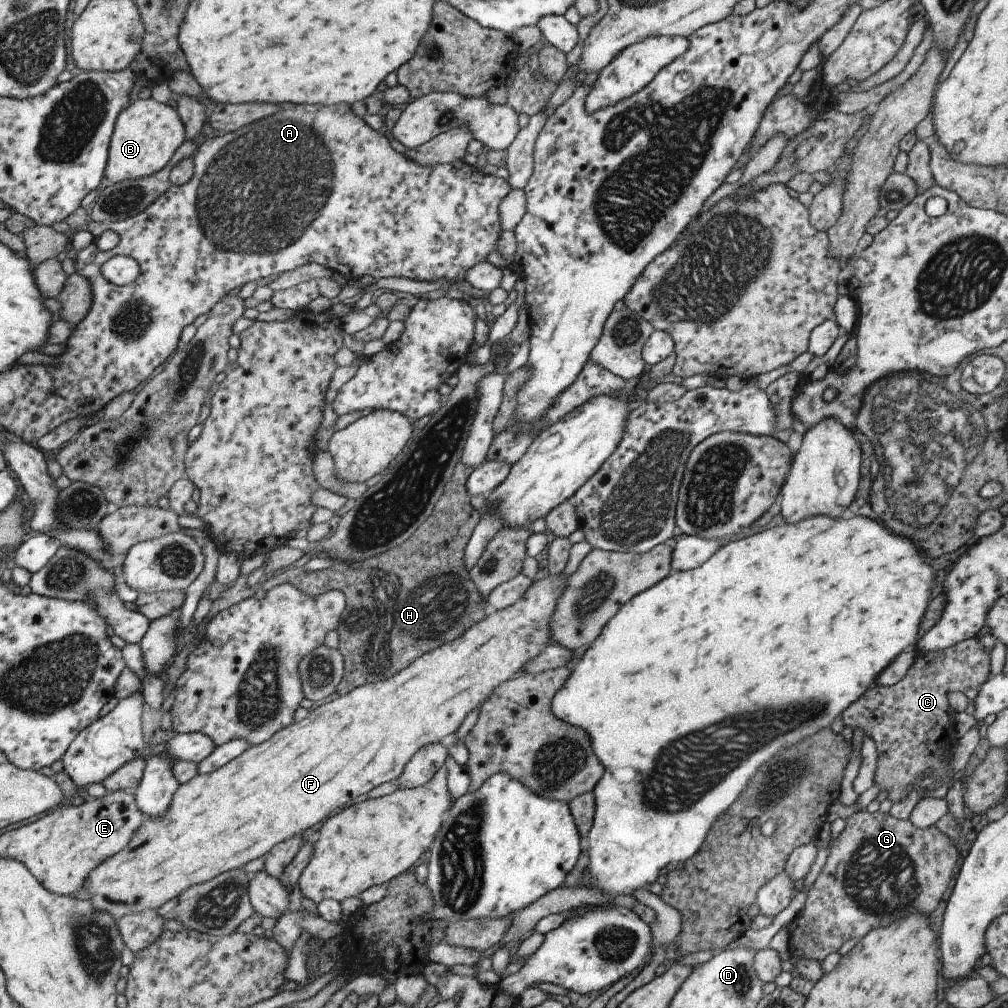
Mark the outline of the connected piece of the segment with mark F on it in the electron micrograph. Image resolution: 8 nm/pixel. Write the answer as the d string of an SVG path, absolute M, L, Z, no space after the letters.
M548 575L546 578L533 581L526 588L523 596L514 602L511 606L501 610L496 610L487 617L483 617L478 623L475 623L471 628L468 628L461 636L453 639L453 642L446 642L437 648L421 655L421 658L416 658L409 666L403 670L396 672L393 676L372 683L351 689L347 694L333 698L331 702L325 702L321 706L311 709L304 719L293 721L289 726L284 726L274 732L266 741L256 745L251 745L245 749L240 756L232 758L223 766L217 767L215 770L209 771L208 774L197 773L192 779L178 785L175 793L172 794L169 806L164 812L164 815L156 817L145 817L141 824L134 830L132 839L112 857L106 858L100 862L91 872L85 877L84 885L82 886L81 896L75 894L77 899L85 899L87 896L91 906L100 913L107 913L114 919L120 919L131 913L145 912L146 910L157 909L161 904L165 904L167 900L175 898L180 892L187 890L190 886L198 885L199 883L207 882L215 878L218 874L225 871L235 870L247 864L250 860L255 860L259 856L263 856L274 844L289 838L290 836L300 834L306 829L319 824L321 820L325 820L331 816L336 809L343 808L347 804L353 802L356 796L363 796L372 788L379 786L381 783L395 782L396 778L402 773L407 761L416 752L416 749L421 748L424 744L447 741L452 736L457 728L461 726L463 718L467 712L475 708L479 702L484 701L487 695L500 685L503 681L511 679L517 674L521 674L520 668L525 661L528 661L533 655L536 655L548 642L548 618L553 612L556 598L564 589L566 578L561 579L559 575Z

